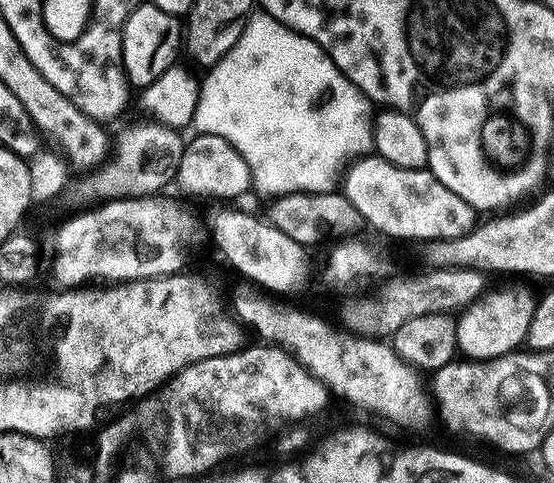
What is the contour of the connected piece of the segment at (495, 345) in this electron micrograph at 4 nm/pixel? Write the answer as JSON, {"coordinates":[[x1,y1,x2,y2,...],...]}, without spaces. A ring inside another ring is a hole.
{"coordinates":[[498,286,480,293,457,319,458,350,470,360,489,360,517,351,526,342,535,305,536,294,526,286]]}

